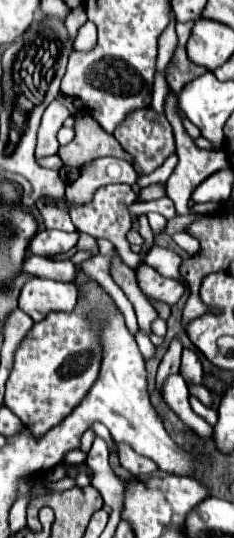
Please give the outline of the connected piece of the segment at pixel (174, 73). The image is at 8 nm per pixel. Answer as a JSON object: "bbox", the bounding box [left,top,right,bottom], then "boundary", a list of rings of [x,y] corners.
{"bbox":[165,47,207,93],"boundary":[[[177,47],[173,57],[171,57],[171,65],[167,65],[167,75],[165,77],[167,77],[169,87],[175,93],[179,93],[185,83],[189,83],[191,79],[195,79],[203,73],[207,73],[207,69],[203,69],[199,65],[193,65],[185,55],[185,47]]]}

